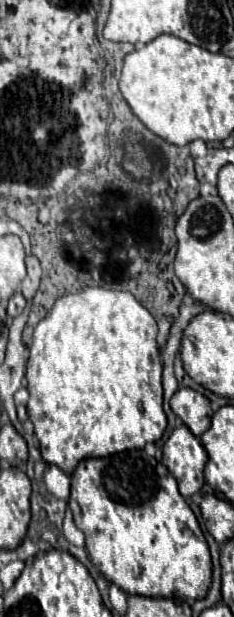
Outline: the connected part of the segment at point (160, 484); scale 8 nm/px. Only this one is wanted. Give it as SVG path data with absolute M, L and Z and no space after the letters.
M125 451L107 459L85 459L71 475L69 509L85 533L85 549L101 575L129 595L167 599L205 599L211 587L211 555L199 521L177 489L175 477L145 451Z

